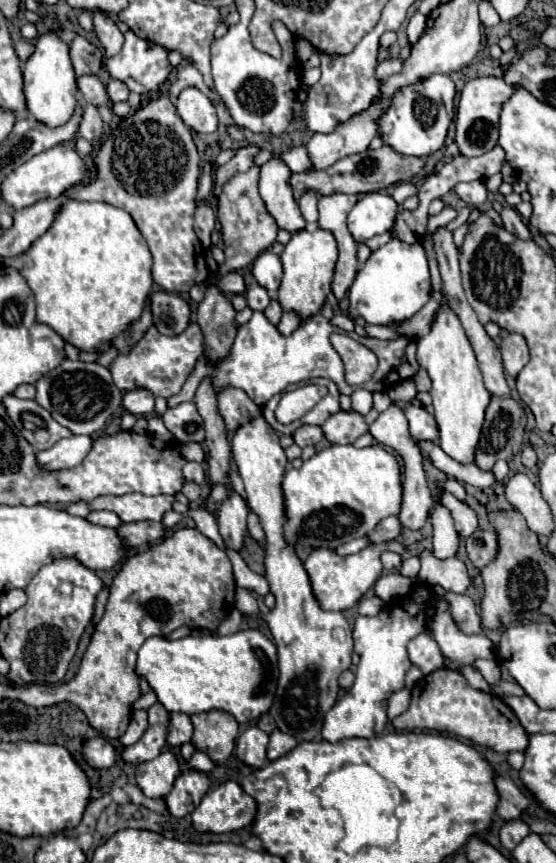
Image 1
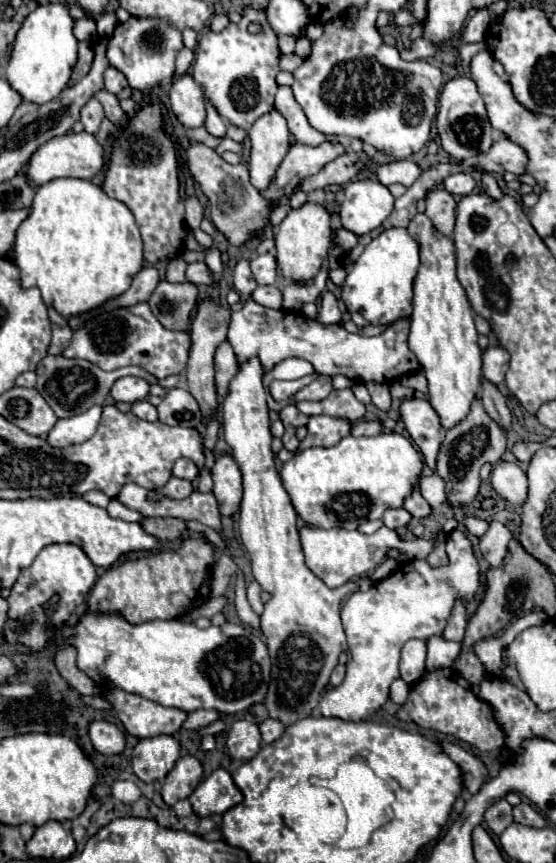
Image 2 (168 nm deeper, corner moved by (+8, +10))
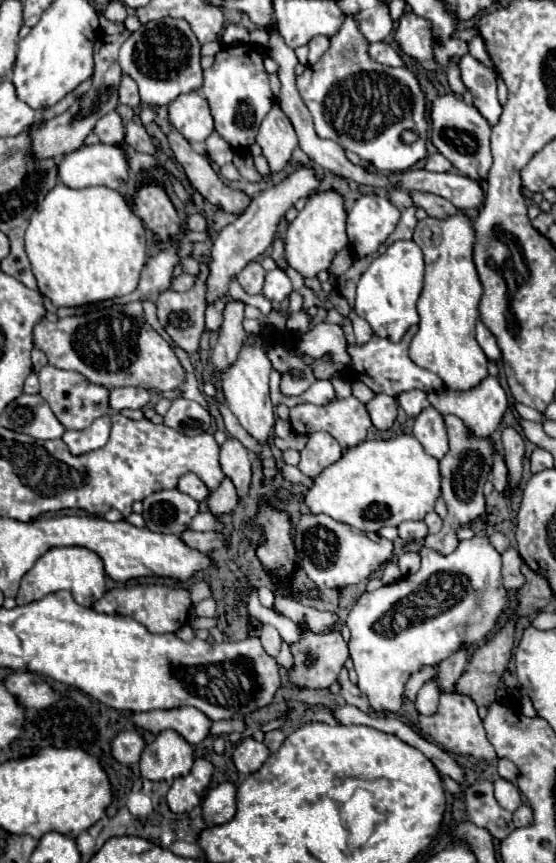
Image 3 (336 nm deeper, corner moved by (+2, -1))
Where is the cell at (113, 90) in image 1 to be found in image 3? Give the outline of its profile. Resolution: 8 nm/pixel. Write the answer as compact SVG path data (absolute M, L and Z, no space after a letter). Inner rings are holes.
M122 76L120 88L118 88L118 100L120 100L120 104L128 104L130 108L136 108L140 104L138 86L130 76Z

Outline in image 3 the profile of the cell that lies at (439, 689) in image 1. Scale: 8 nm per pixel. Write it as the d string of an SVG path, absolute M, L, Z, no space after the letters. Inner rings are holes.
M442 692L436 714L432 714L432 716L420 714L418 722L420 722L420 730L424 734L428 734L436 744L440 744L448 752L470 754L470 756L476 756L482 760L494 760L496 758L496 750L490 744L490 740L486 738L482 718L478 716L478 706L474 704L474 700L470 696L464 696L458 692Z

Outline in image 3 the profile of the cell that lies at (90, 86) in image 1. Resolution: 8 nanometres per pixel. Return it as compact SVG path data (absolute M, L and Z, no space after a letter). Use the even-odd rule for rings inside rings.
M134 120L124 124L124 142L130 144L134 150L144 152L144 154L154 154L154 146L152 146L152 138L148 136L148 132L144 130L142 124L136 124Z

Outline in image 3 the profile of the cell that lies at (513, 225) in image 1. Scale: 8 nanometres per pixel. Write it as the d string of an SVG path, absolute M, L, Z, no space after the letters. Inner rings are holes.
M444 94L432 102L430 120L432 120L432 144L438 148L438 152L444 158L448 158L460 174L476 182L486 182L492 166L492 154L490 154L492 128L486 122L486 118L478 112L478 108L474 104L466 104L462 96Z

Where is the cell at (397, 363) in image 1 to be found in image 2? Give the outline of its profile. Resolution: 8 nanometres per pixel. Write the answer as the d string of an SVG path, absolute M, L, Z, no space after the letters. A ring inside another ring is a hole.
M248 299L242 311L232 313L232 331L228 329L228 341L234 347L238 363L244 363L252 355L258 355L262 367L268 371L286 357L300 357L314 365L316 375L346 375L352 381L376 381L392 383L402 375L416 373L420 363L416 355L408 349L408 319L398 319L386 331L374 337L364 337L358 333L348 333L342 324L320 325L314 319L304 317L296 311L268 309Z

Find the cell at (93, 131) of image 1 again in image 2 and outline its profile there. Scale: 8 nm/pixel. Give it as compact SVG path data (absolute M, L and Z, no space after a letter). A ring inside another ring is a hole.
M92 97L92 99L82 107L82 115L80 115L80 121L82 121L82 125L84 125L84 131L86 131L86 133L96 133L98 127L100 127L100 123L102 123L102 119L104 119L104 109L102 109L100 101Z

